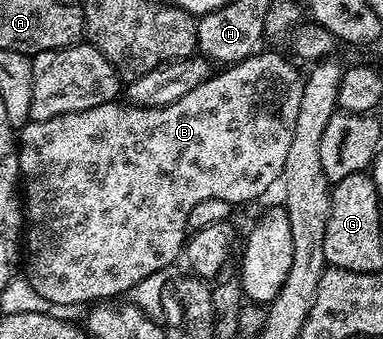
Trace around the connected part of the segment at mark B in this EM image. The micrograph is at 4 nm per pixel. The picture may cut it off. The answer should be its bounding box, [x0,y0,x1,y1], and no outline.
[17,51,304,305]

